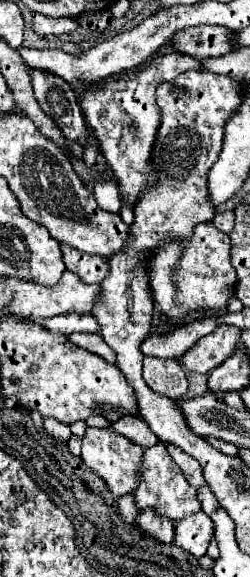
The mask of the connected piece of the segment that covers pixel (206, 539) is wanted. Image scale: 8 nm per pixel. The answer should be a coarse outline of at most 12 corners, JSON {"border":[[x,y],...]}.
{"border":[[201,511],[175,525],[175,545],[203,557],[213,523]]}

